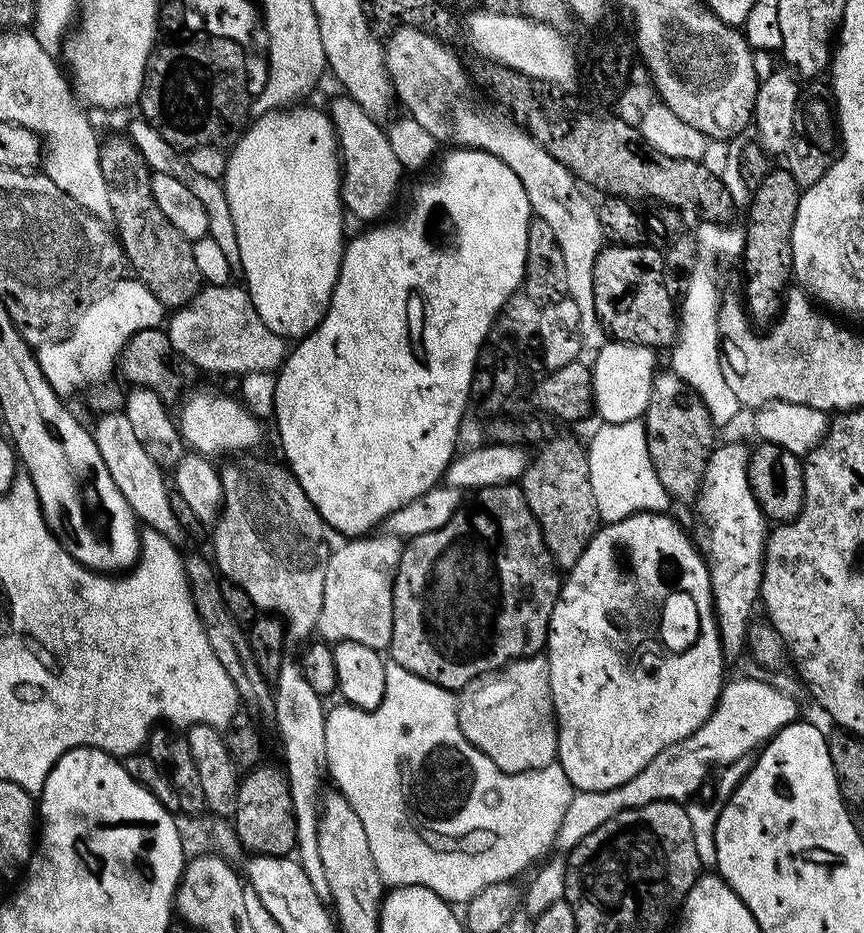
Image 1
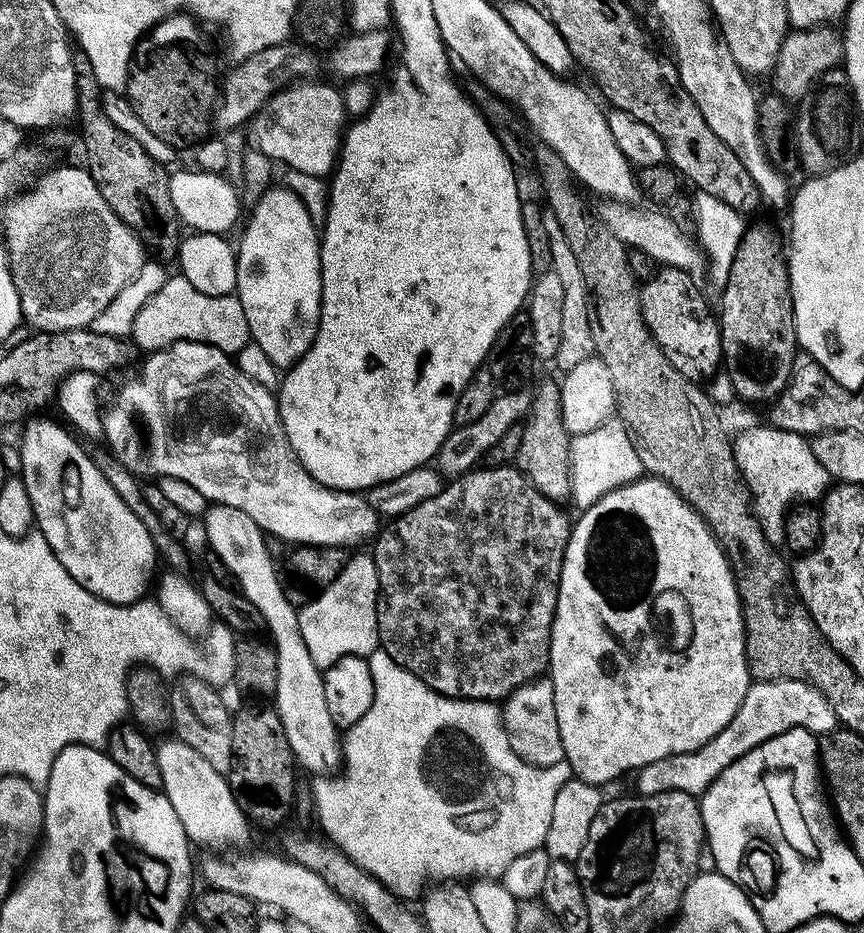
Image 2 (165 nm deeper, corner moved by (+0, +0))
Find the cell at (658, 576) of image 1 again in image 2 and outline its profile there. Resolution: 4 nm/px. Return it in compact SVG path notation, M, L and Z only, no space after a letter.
M647 475L606 493L600 500L594 502L593 505L583 509L579 515L580 517L577 520L575 517L574 523L571 525L568 533L568 545L564 551L564 561L562 562L562 570L560 571L560 593L556 599L556 617L552 620L552 640L548 643L548 667L546 672L551 679L552 689L554 690L554 710L558 718L558 730L562 738L564 758L568 767L572 769L579 779L597 786L605 786L604 784L618 779L619 776L626 775L627 772L633 771L632 773L635 773L637 770L645 768L650 762L658 762L662 758L673 756L674 754L693 752L701 748L703 744L708 744L712 741L732 721L734 714L740 709L740 704L746 698L750 687L750 677L748 674L748 659L744 653L744 615L740 609L740 595L736 589L736 580L732 576L732 567L728 565L728 557L725 556L724 549L720 547L716 537L712 535L712 531L709 530L703 518L696 513L696 509L691 508L666 481Z

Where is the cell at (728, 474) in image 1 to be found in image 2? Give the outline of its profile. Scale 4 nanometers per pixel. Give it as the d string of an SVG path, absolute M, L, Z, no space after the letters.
M768 422L742 429L736 440L734 436L731 446L738 470L748 485L760 529L773 546L783 545L784 520L790 508L788 503L799 496L805 496L804 500L808 502L819 501L830 487L828 471L818 458L814 458L811 443L801 433L773 428Z

